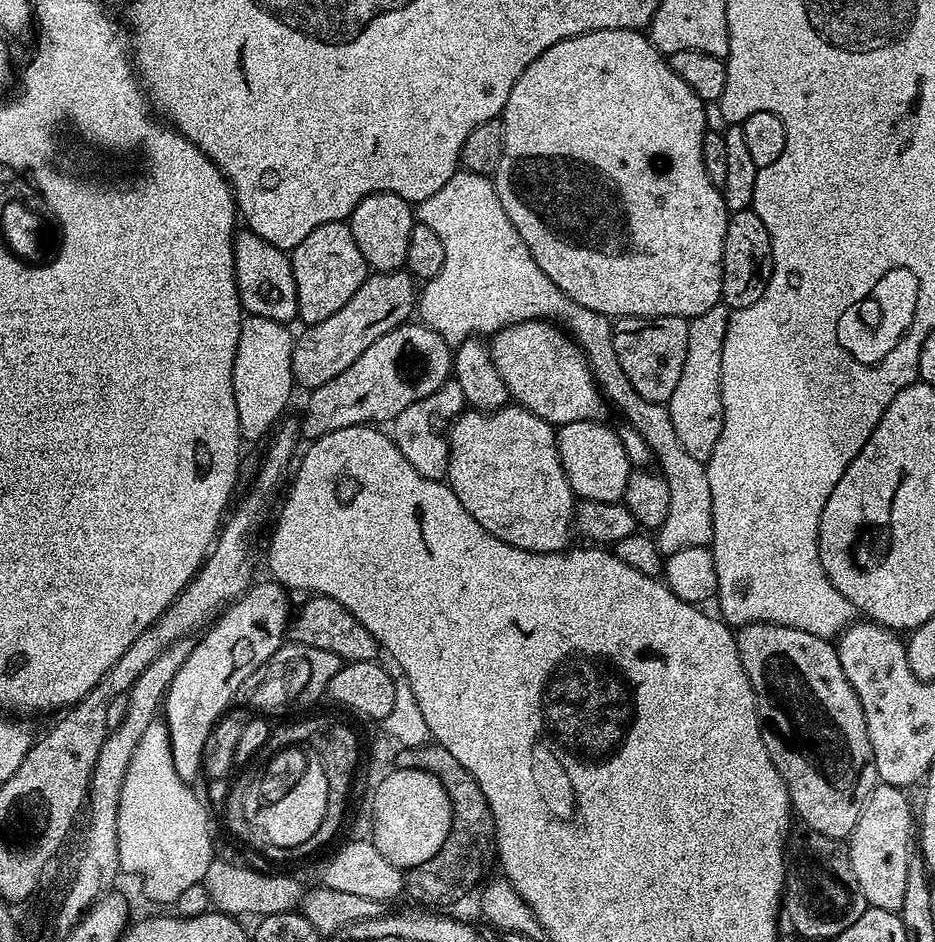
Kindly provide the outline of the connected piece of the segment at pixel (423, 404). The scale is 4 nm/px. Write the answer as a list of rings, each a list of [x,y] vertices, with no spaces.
[[[450,378],[430,398],[422,398],[414,402],[414,406],[406,406],[402,414],[398,414],[396,419],[391,421],[390,435],[392,440],[402,450],[402,458],[422,474],[422,478],[431,480],[444,480],[448,475],[448,446],[446,436],[443,431],[432,432],[432,428],[443,429],[445,425],[456,419],[461,412],[465,411],[466,405],[462,386],[458,386],[455,378]]]

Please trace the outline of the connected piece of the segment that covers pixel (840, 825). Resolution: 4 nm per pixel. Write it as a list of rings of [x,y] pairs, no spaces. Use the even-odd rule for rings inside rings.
[[[745,624],[735,633],[736,645],[738,646],[738,658],[742,662],[742,670],[750,678],[750,686],[756,695],[756,713],[760,719],[760,733],[762,742],[778,770],[778,774],[784,780],[788,791],[788,797],[792,803],[793,813],[804,819],[804,828],[818,830],[818,834],[826,834],[831,840],[843,841],[852,835],[854,826],[858,826],[858,818],[862,814],[862,806],[868,801],[878,783],[876,767],[874,766],[874,750],[870,746],[870,734],[866,728],[866,714],[862,712],[862,702],[858,702],[858,694],[854,694],[854,686],[846,678],[842,670],[842,662],[838,662],[836,646],[832,640],[823,640],[814,634],[806,634],[806,630],[798,630],[781,624]]]

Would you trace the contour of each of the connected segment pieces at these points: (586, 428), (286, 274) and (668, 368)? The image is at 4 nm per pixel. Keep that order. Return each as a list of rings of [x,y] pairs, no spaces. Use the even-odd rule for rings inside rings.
[[[583,420],[562,424],[556,428],[556,449],[562,462],[562,470],[573,493],[580,500],[614,502],[624,499],[630,465],[616,428],[607,428],[606,425],[607,423],[599,420]]]
[[[247,230],[235,233],[232,241],[234,250],[234,274],[240,307],[247,315],[270,318],[279,324],[288,324],[297,319],[298,290],[294,282],[294,270],[289,253],[282,248],[270,246],[258,234]]]
[[[626,316],[615,321],[612,337],[618,366],[622,366],[626,378],[630,378],[630,386],[651,404],[667,405],[686,362],[688,320],[682,316]]]

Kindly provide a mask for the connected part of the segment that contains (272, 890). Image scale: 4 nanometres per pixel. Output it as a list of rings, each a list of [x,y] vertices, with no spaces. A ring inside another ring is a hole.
[[[215,858],[206,870],[202,888],[208,891],[208,900],[217,912],[224,912],[228,916],[239,917],[240,912],[248,916],[259,918],[293,911],[302,899],[302,887],[296,881],[295,875],[267,876],[256,868],[243,868],[240,864],[231,864],[228,860]]]

